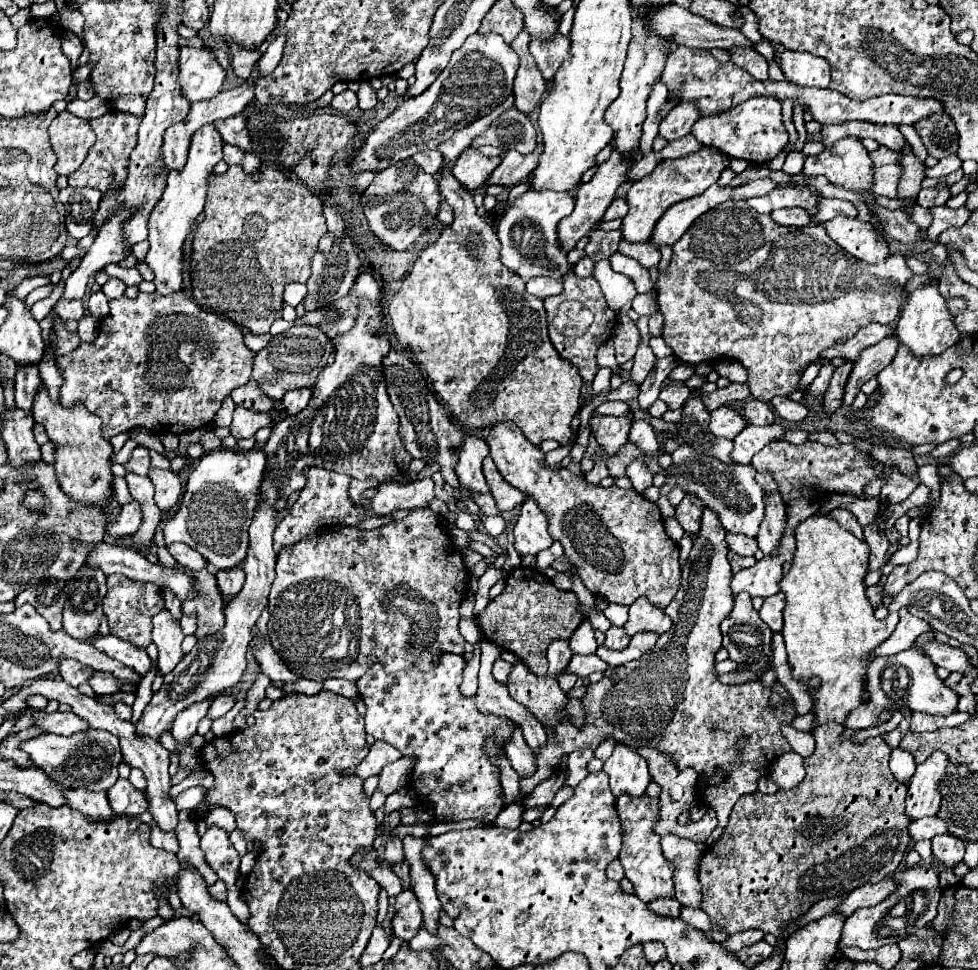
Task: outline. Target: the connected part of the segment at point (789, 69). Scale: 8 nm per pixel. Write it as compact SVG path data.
M784 51L780 67L788 81L802 87L828 87L830 85L830 65L822 57L800 51Z

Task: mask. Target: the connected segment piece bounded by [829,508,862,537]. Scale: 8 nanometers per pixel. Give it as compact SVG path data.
M842 508L833 509L829 513L829 517L836 520L839 524L846 529L846 531L850 531L852 535L856 535L856 537L862 537L862 526L858 523L854 514Z

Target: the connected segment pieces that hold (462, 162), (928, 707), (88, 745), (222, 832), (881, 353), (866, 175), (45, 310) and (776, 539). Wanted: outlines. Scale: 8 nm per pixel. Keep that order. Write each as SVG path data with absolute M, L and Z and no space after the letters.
M466 149L452 167L452 175L470 191L478 191L486 185L492 169L500 165L502 157L484 157L476 149Z
M914 647L892 657L876 657L868 665L868 693L870 701L866 703L868 713L850 713L844 723L850 729L866 729L880 723L882 711L900 711L908 707L912 711L922 711L928 715L942 715L958 711L958 693L952 687L946 687L944 681L936 675L934 663L918 653Z
M88 729L74 733L72 737L56 737L42 733L36 739L22 743L22 749L32 757L32 761L52 775L64 787L86 787L92 791L106 791L118 779L118 765L122 763L122 753L118 747L118 737L108 731Z
M210 825L202 835L200 847L206 853L206 863L214 869L218 879L222 879L226 885L230 881L236 883L236 879L240 877L240 855L230 843L228 831L218 825Z
M894 333L894 335L884 337L876 345L866 347L860 353L860 357L854 363L854 369L852 369L850 377L848 377L848 383L846 383L846 393L844 393L844 405L846 407L852 405L852 401L854 401L856 393L860 391L862 383L866 383L868 379L872 379L872 375L878 375L880 369L890 365L892 357L896 355L898 345L900 345L900 341L898 341L898 337Z
M846 137L846 139L840 139L836 141L832 147L824 149L820 155L810 155L806 157L806 163L804 163L804 175L808 173L822 173L828 177L828 181L836 187L842 187L842 189L848 189L856 195L860 195L866 203L866 207L870 209L870 225L876 229L878 237L882 237L886 243L888 243L888 237L884 233L884 223L882 219L878 217L878 213L874 211L874 197L872 197L872 161L868 157L868 151L862 147L862 143L856 139L856 137Z
M58 283L56 287L54 287L54 291L46 297L46 299L42 299L42 301L38 301L38 303L34 303L32 305L32 315L36 317L36 321L42 321L48 313L50 313L50 309L52 309L52 305L56 305L56 301L60 299L60 295L62 295L62 291L64 291L64 283Z
M756 473L756 481L766 493L766 515L760 523L760 533L758 533L758 547L764 555L772 555L776 551L776 545L780 545L780 537L784 533L786 525L786 505L776 491L776 483L768 473Z

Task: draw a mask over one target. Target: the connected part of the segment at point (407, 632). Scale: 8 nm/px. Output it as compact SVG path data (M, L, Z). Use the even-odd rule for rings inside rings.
M418 509L408 513L402 521L390 521L384 527L372 529L372 531L362 531L362 529L354 529L354 527L346 527L342 531L334 531L328 535L320 535L314 539L304 539L296 545L284 547L278 553L278 561L276 561L276 579L272 583L270 589L270 597L268 597L268 611L270 611L270 621L268 621L268 635L270 635L270 643L272 647L278 651L278 655L282 657L282 661L298 675L304 679L328 679L328 677L340 677L340 679L348 679L348 681L358 681L358 677L362 677L366 673L366 669L372 663L384 663L388 673L400 671L400 669L408 669L410 665L416 665L420 669L432 669L436 663L436 653L464 653L464 637L460 635L458 629L458 607L460 601L464 599L466 593L466 577L468 571L464 567L462 555L460 551L456 551L456 547L452 545L452 539L448 537L448 533L444 535L442 529L442 517L438 513L434 513L432 509ZM332 645L332 655L324 655L324 649Z

